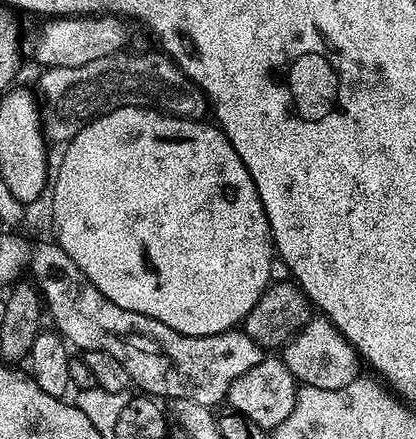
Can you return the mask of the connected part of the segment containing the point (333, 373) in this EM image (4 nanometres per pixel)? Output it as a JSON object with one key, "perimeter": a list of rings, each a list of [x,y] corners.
{"perimeter":[[[322,314],[312,315],[306,326],[285,345],[281,356],[296,381],[308,388],[341,390],[341,386],[349,386],[349,382],[361,376],[361,361],[355,348],[336,330],[333,322],[329,322]]]}

